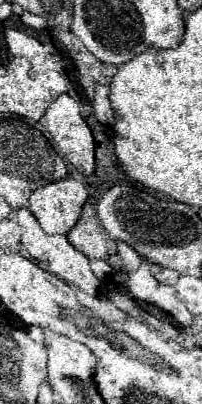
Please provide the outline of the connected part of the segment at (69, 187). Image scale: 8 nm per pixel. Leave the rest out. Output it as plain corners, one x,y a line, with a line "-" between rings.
69,176
37,188
27,208
39,220
45,234
67,234
75,226
85,198
85,186

